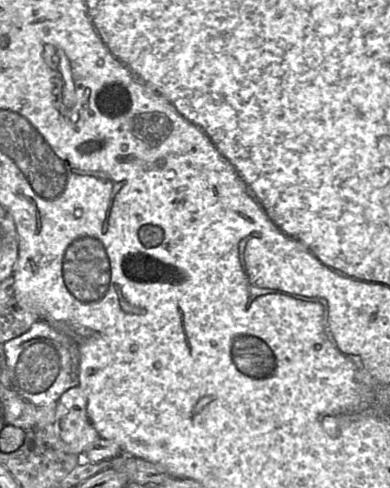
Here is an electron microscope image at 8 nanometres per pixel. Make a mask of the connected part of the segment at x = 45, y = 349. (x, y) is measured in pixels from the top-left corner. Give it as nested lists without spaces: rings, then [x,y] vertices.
[[[38,319],[25,333],[3,345],[11,388],[32,404],[45,406],[57,402],[65,391],[79,385],[77,343],[46,321]]]

